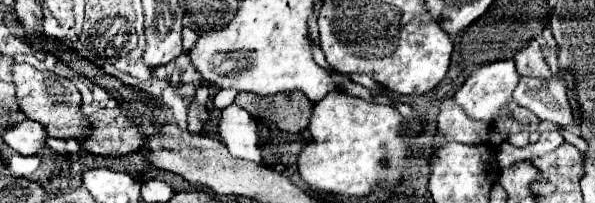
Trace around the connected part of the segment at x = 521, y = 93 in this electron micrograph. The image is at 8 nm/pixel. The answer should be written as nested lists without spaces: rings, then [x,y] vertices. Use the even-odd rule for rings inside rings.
[[[562,71],[548,79],[522,77],[514,91],[514,101],[522,107],[528,107],[538,119],[552,121],[562,127],[572,123],[574,111],[570,107]]]

